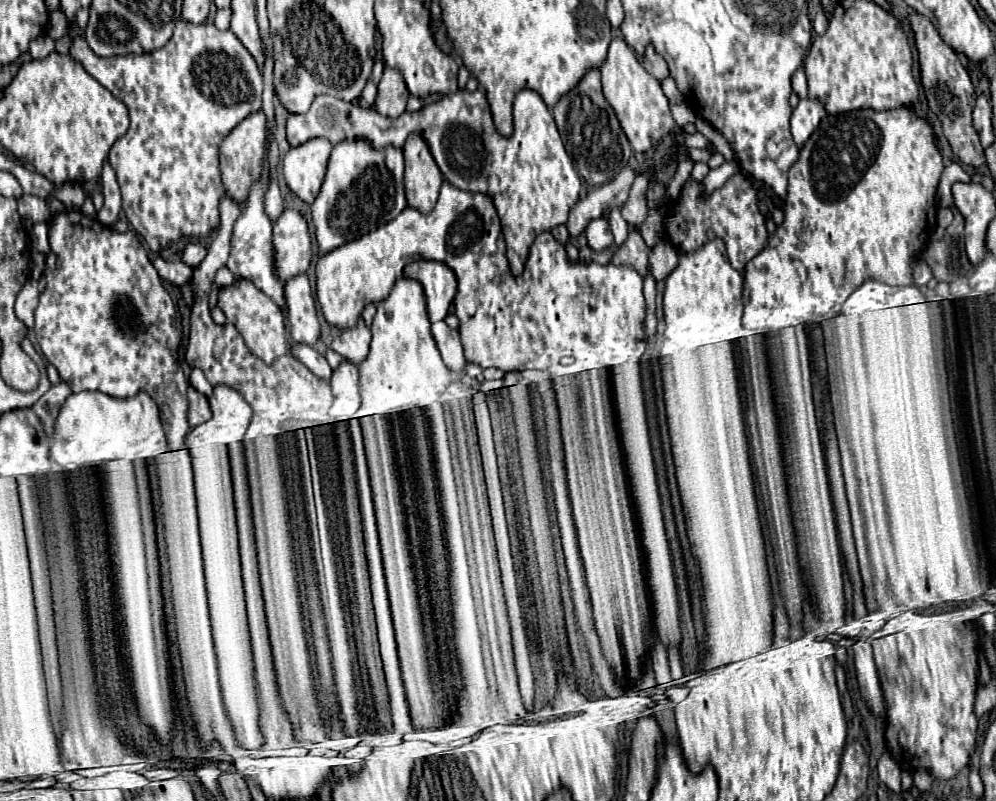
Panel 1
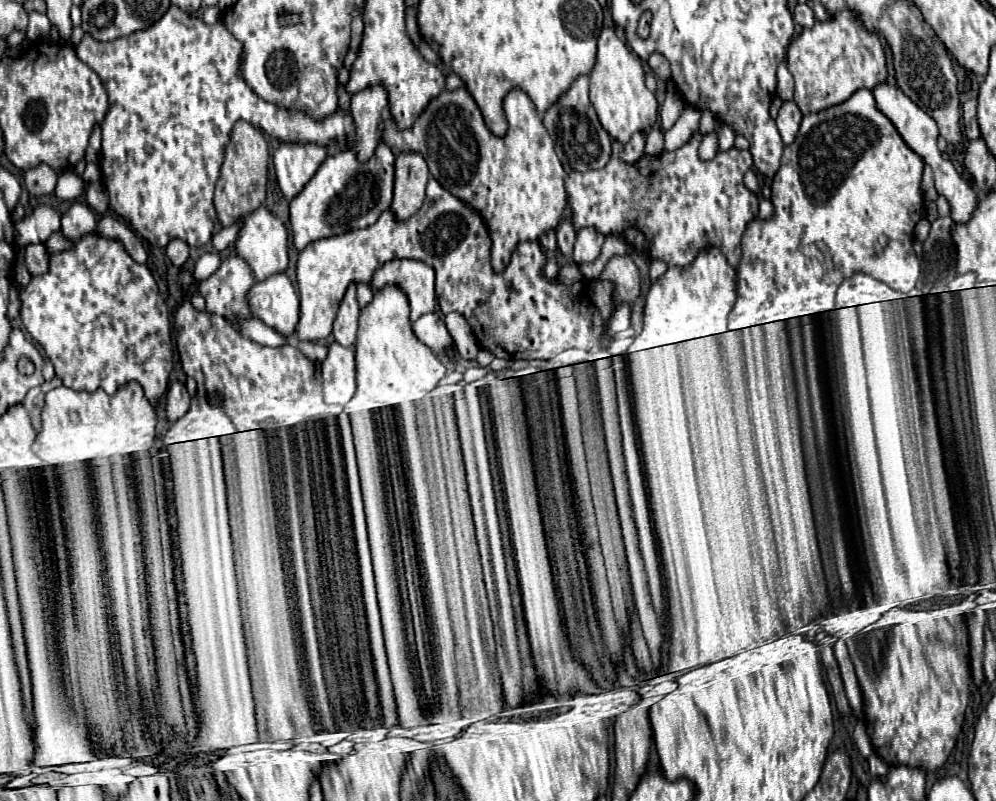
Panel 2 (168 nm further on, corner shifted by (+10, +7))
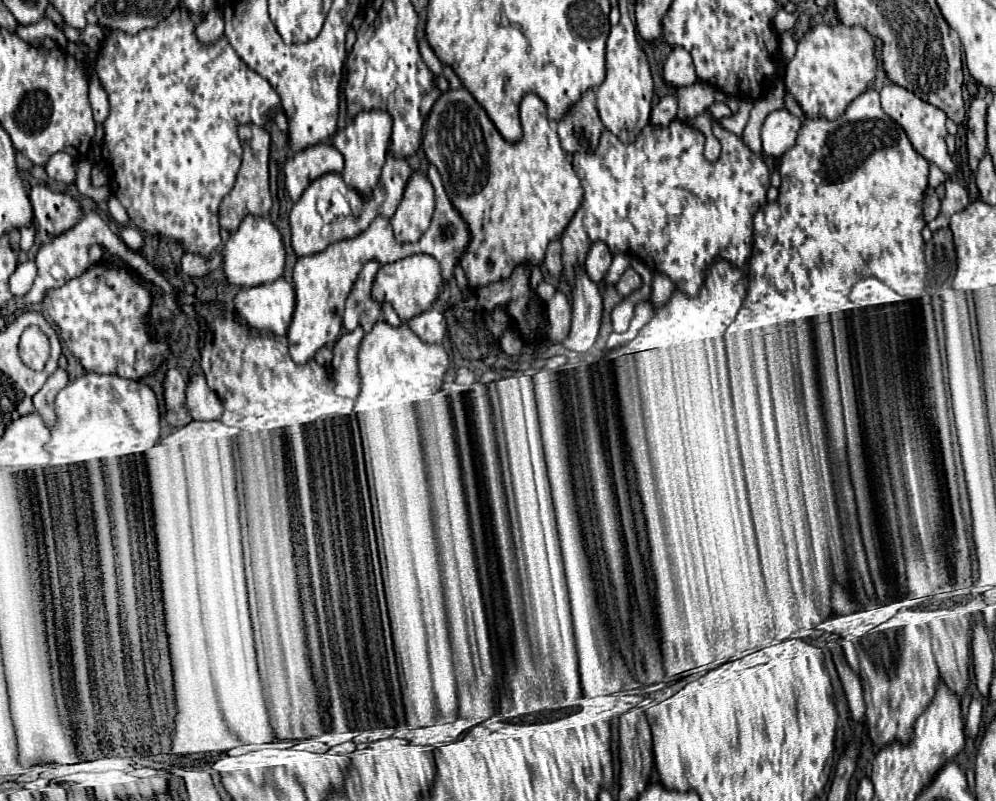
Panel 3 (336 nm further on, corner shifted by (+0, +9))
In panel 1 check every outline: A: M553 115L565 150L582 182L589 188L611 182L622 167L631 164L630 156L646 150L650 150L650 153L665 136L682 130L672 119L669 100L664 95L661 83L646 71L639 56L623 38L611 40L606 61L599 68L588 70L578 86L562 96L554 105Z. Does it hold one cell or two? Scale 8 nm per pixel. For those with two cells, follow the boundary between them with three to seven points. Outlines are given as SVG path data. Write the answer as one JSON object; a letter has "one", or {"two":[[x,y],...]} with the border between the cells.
{"A":{"two":[[599,68],[603,97],[613,110],[619,127],[634,155]]}}

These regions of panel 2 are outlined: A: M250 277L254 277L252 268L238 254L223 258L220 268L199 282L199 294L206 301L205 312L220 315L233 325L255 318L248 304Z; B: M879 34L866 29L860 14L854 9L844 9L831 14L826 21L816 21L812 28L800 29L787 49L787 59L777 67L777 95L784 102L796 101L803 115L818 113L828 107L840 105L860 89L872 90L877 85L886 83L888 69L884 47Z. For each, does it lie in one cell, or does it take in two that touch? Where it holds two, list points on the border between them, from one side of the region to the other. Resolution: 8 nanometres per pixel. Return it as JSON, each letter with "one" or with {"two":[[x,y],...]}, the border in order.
{"A":"one","B":{"two":[[785,61],[794,82],[793,99]]}}

